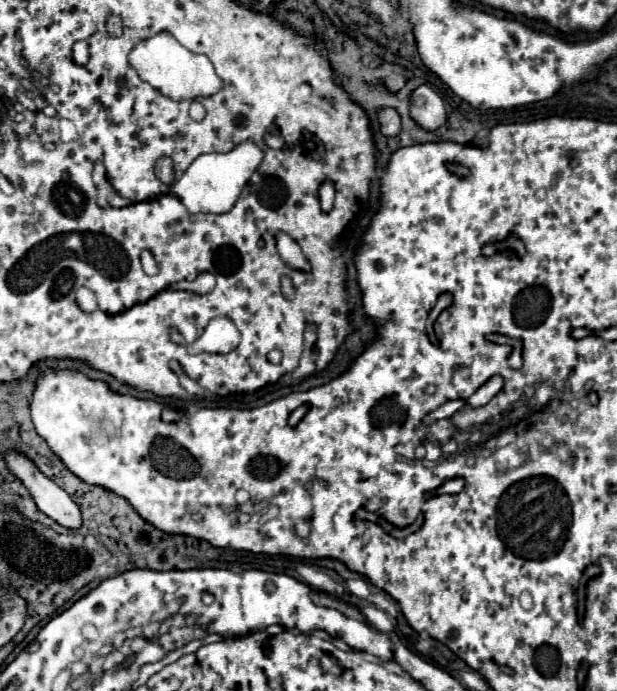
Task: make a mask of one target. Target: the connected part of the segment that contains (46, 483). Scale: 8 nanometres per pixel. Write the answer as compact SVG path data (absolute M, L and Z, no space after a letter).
M14 451L6 453L4 459L6 459L8 469L26 485L26 489L30 491L30 495L34 497L42 513L46 513L50 519L54 519L62 527L68 527L68 529L82 527L80 509L70 499L70 495L64 489L60 489L52 479L42 475L30 459Z

